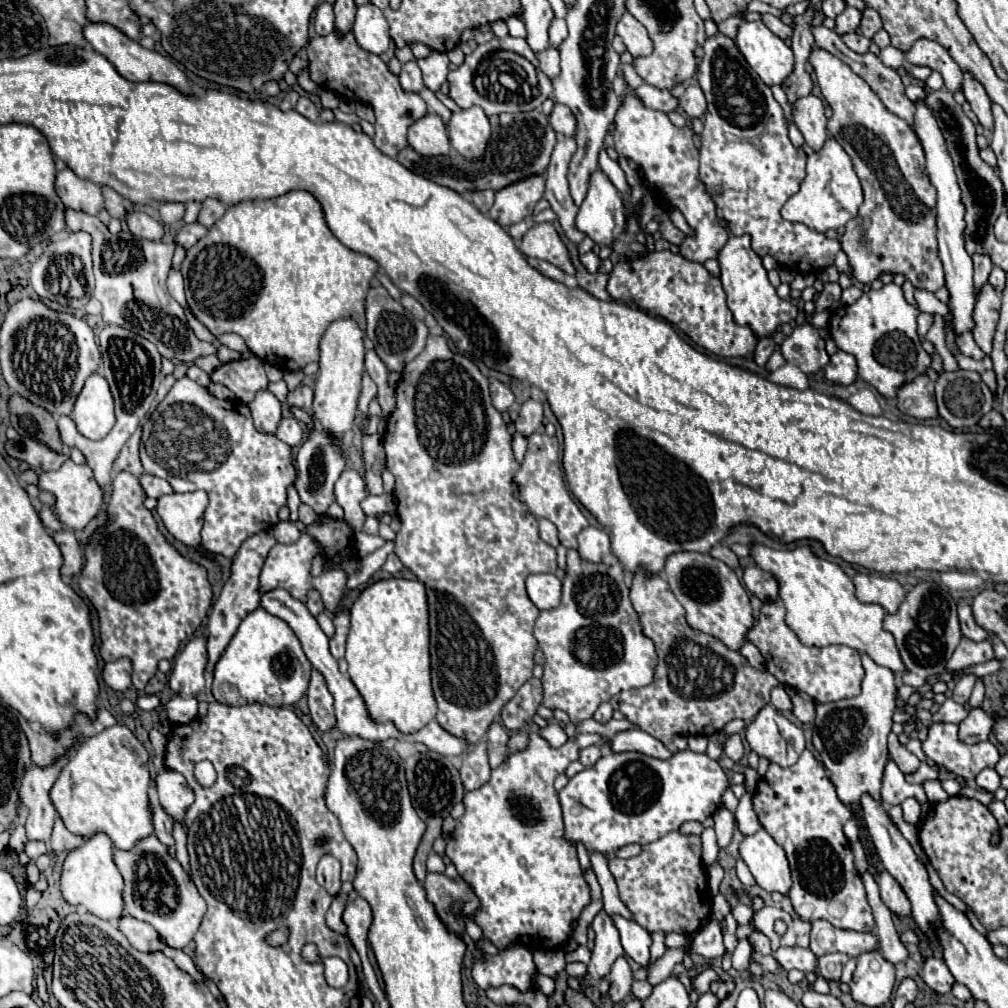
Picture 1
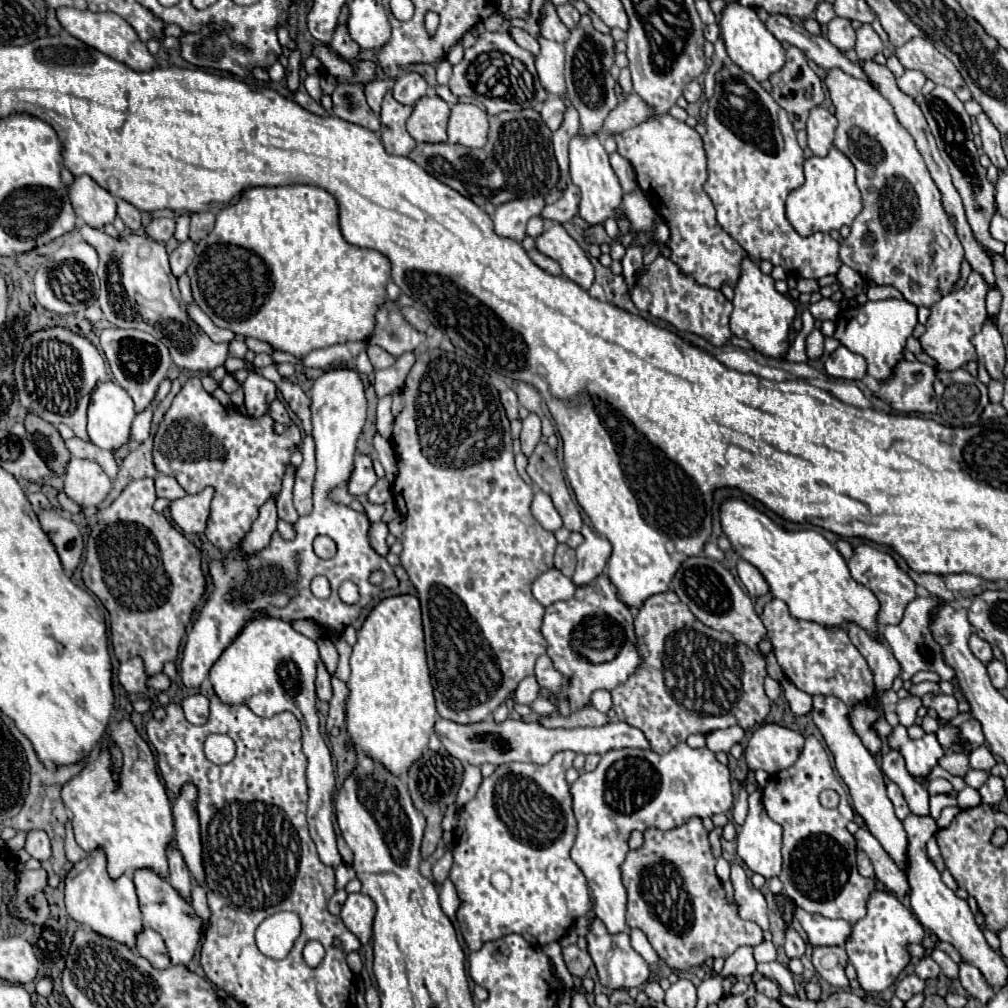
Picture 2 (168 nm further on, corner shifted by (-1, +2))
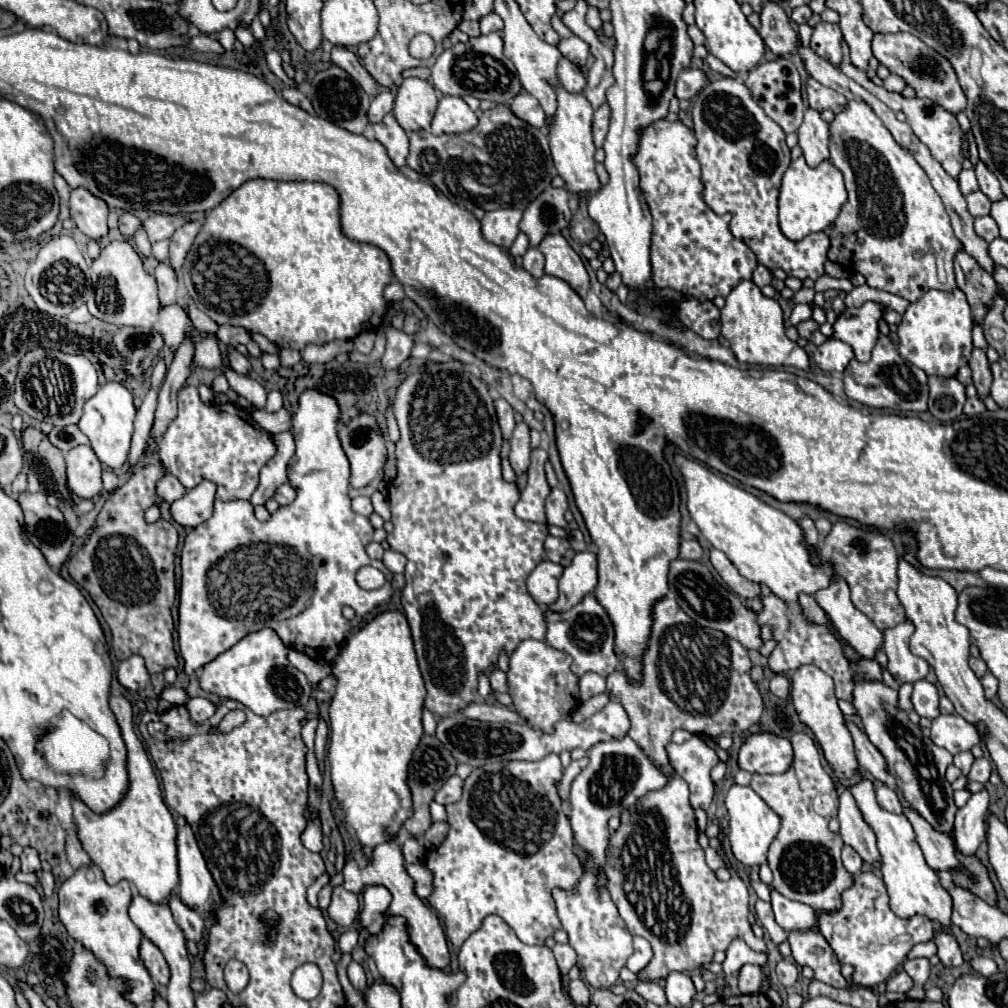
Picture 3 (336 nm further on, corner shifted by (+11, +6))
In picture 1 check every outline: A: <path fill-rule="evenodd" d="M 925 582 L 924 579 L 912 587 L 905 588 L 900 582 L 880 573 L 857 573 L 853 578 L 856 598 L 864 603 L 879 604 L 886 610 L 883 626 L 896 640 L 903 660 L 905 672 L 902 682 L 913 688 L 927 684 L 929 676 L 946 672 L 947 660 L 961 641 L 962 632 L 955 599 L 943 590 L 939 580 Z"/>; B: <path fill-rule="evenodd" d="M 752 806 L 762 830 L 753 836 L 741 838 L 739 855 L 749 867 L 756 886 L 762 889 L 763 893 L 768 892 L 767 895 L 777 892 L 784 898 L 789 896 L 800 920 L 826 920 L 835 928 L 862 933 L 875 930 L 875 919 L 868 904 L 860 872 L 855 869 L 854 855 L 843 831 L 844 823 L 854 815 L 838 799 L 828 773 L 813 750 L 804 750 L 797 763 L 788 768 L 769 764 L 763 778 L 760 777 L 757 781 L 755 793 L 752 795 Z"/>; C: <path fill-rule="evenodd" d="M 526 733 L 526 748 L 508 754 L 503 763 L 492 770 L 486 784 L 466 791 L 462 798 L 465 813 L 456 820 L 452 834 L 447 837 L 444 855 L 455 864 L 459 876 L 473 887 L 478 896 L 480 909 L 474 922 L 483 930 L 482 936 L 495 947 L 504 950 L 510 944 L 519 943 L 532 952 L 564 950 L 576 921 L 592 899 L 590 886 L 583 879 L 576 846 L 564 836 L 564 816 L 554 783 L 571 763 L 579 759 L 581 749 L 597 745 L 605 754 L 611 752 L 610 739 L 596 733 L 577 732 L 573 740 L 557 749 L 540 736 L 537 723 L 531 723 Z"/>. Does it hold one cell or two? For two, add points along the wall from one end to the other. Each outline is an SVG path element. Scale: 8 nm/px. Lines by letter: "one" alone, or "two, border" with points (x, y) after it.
A: two, border (907, 588), (898, 607), (892, 613), (886, 613)
B: two, border (762, 829), (783, 849), (788, 860), (791, 874), (791, 886), (788, 890), (788, 895)
C: one

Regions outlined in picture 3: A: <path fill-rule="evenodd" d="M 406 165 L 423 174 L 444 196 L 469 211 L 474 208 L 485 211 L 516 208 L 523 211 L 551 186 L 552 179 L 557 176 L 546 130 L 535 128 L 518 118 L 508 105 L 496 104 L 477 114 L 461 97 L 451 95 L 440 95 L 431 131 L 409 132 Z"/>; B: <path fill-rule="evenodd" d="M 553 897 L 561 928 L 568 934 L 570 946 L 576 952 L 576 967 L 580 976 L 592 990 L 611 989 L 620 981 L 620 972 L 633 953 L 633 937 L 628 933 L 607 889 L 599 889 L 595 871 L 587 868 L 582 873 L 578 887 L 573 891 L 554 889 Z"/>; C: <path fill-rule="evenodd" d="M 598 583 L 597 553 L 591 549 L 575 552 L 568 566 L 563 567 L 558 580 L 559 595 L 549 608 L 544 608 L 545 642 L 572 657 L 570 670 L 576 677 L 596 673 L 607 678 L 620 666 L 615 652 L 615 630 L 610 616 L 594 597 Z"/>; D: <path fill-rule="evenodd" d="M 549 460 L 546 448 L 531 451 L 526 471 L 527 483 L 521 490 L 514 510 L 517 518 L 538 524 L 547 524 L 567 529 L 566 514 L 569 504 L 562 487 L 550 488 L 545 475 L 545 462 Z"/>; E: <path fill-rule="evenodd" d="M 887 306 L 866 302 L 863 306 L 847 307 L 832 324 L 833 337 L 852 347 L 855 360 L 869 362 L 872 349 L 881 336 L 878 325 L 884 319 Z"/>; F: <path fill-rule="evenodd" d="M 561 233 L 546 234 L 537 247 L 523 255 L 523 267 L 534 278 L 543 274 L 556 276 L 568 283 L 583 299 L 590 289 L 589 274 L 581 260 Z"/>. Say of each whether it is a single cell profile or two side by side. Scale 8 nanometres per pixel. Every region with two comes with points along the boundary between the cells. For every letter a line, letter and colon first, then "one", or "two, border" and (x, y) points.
A: two, border (478, 114), (477, 124), (467, 132), (440, 134), (430, 132)
B: one
C: two, border (593, 593), (587, 593), (568, 609), (556, 610), (548, 608)
D: two, border (551, 488), (544, 501), (544, 515), (547, 523)
E: one
F: two, border (537, 247), (544, 258), (545, 273)

